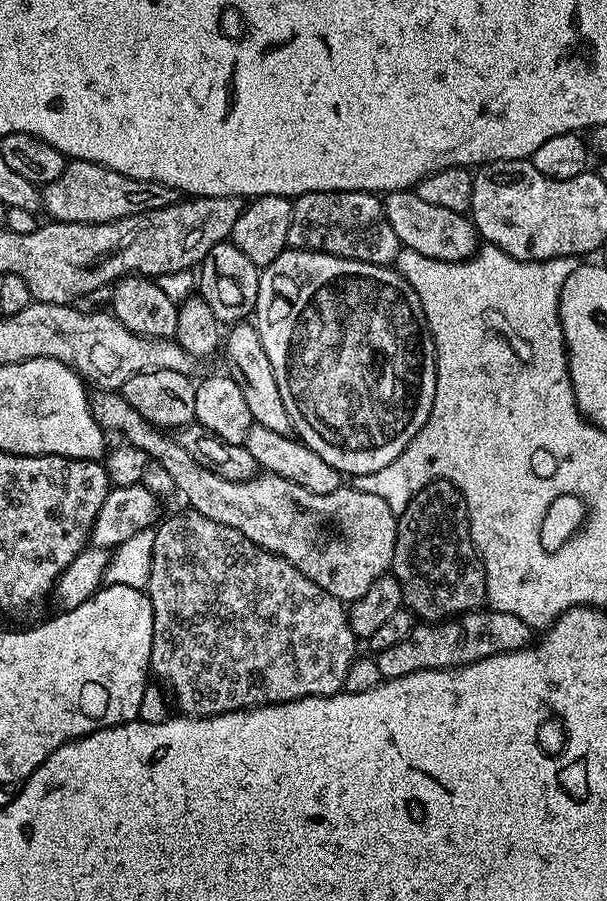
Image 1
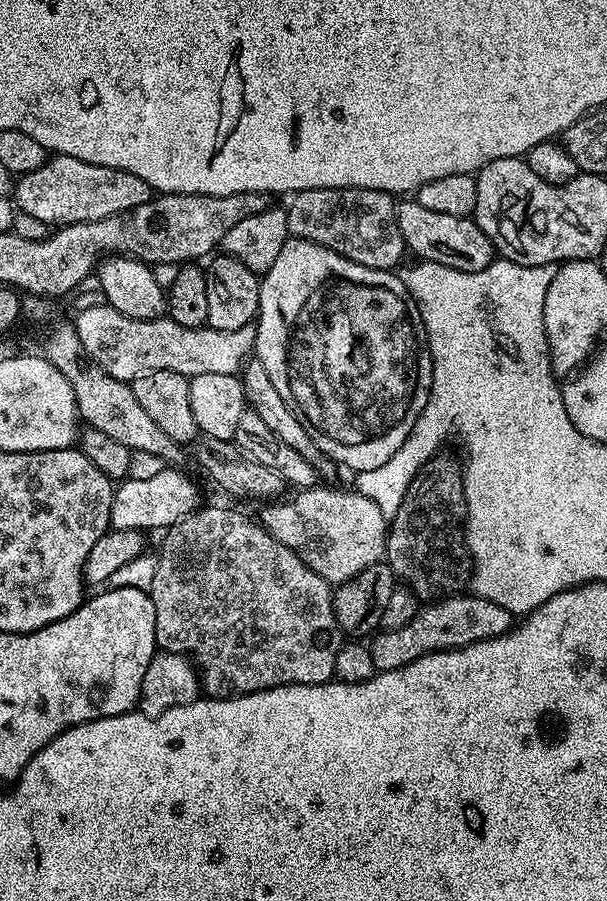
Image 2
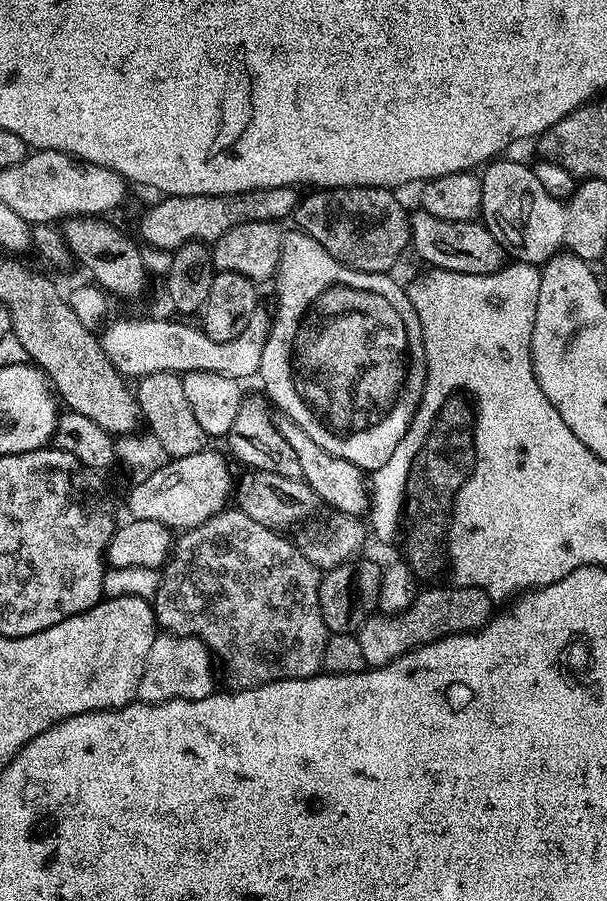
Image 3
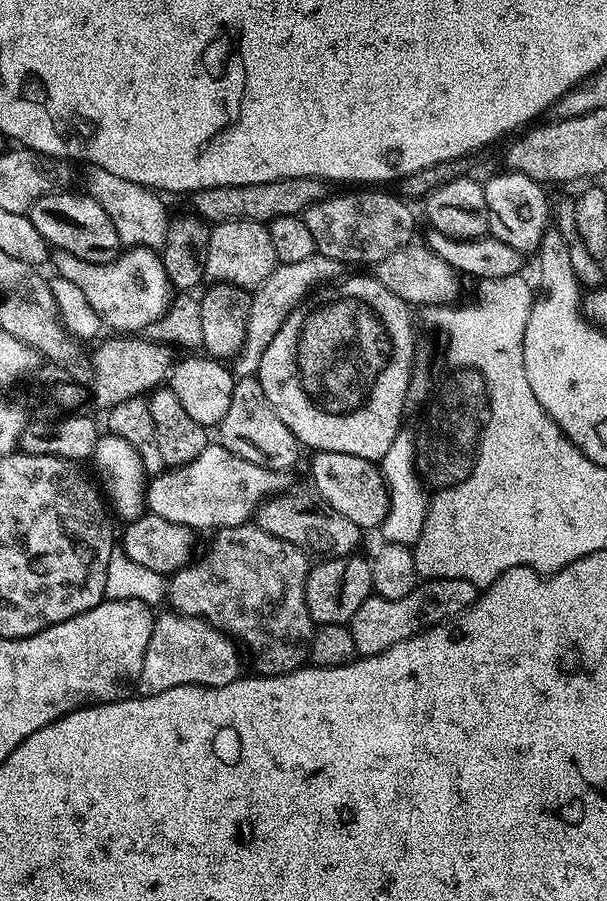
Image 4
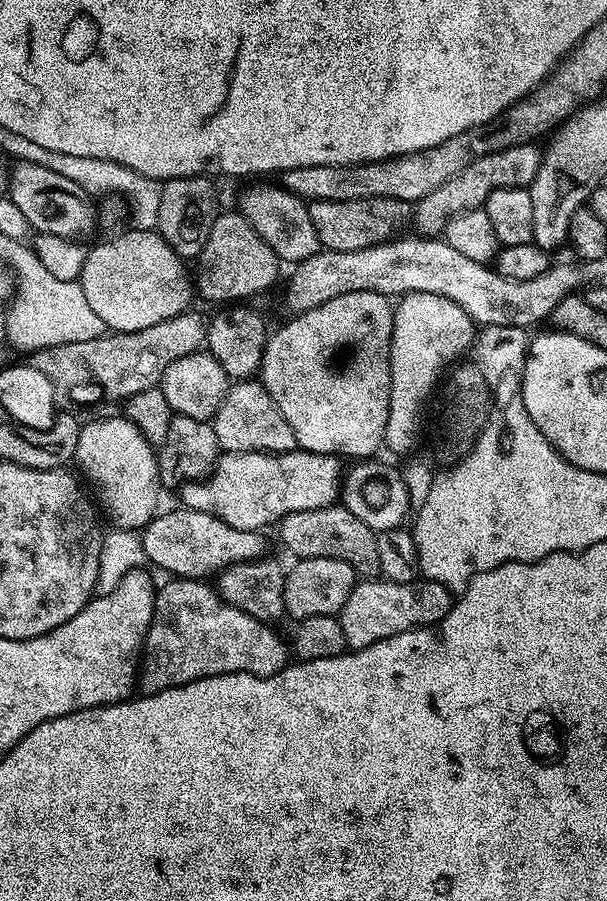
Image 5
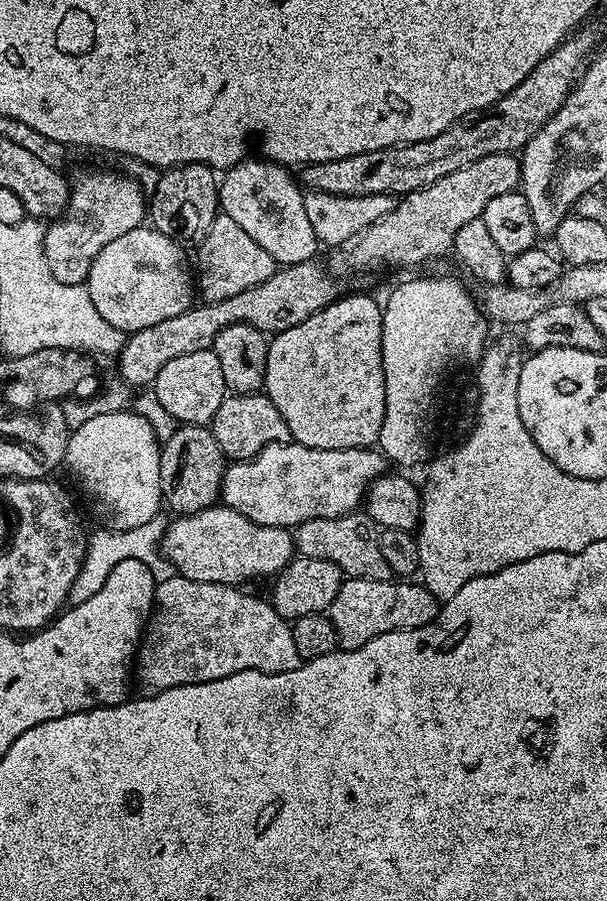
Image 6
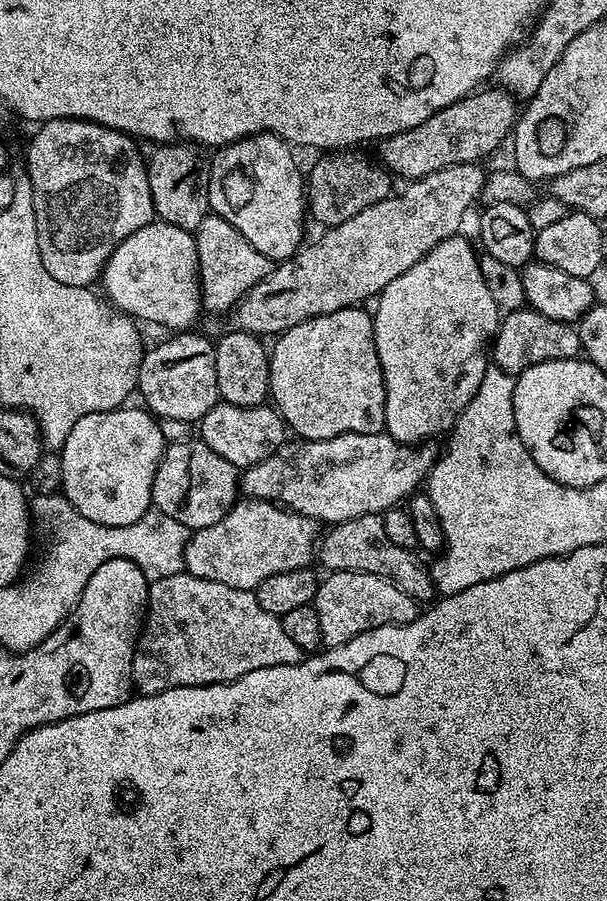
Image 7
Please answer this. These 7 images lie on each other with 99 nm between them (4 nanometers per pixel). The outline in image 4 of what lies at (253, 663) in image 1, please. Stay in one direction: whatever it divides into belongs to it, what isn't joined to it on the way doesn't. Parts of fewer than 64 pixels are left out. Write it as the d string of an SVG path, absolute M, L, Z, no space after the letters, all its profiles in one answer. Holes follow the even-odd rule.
M254 522L219 529L213 536L216 537L201 560L193 559L185 568L171 573L167 603L187 616L202 616L233 637L241 641L244 639L252 651L253 658L256 659L257 673L281 676L305 667L309 663L314 631L310 610L306 610L309 557L298 546L290 546L290 542L274 538L274 534L266 534L266 530L262 530Z

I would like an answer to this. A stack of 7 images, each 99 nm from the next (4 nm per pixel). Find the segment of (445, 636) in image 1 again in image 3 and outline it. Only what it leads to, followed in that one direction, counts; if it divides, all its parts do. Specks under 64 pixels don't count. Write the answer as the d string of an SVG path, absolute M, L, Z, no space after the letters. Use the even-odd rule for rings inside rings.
M447 586L448 588L428 588L420 590L411 605L401 612L392 615L373 614L366 618L366 622L354 633L358 643L362 646L362 653L368 666L388 664L398 659L402 654L413 652L424 644L441 640L444 636L454 636L458 632L475 632L484 627L494 615L494 602L480 588L462 588Z

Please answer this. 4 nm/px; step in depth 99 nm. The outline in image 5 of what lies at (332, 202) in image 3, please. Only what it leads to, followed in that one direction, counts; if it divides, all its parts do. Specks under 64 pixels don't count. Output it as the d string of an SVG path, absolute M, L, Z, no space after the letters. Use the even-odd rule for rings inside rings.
M366 198L365 200L355 200L354 202L311 202L308 204L310 214L310 224L312 233L316 235L316 244L324 250L366 250L370 246L385 244L393 239L396 232L408 220L408 215L412 212L413 205L406 200L395 200L394 198Z

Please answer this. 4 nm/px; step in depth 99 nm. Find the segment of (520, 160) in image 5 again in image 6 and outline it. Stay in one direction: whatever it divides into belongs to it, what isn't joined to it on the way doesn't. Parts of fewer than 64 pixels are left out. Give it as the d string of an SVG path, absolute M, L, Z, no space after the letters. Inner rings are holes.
M503 152L502 154L486 154L486 158L478 158L478 162L470 162L470 166L462 166L462 170L454 170L454 174L446 174L446 178L438 178L438 182L434 182L430 186L426 186L422 190L414 190L408 195L399 197L396 200L394 210L390 210L390 214L382 214L382 218L378 218L378 222L374 222L370 226L366 226L366 230L362 230L356 235L356 239L351 241L348 252L348 264L356 272L376 272L379 268L384 268L389 264L392 268L408 268L411 264L422 264L426 260L436 260L439 256L449 255L452 252L452 243L458 234L458 230L462 230L462 226L466 226L466 222L474 222L483 217L487 204L494 198L498 198L498 194L510 194L517 191L521 187L520 182L520 157L519 155Z

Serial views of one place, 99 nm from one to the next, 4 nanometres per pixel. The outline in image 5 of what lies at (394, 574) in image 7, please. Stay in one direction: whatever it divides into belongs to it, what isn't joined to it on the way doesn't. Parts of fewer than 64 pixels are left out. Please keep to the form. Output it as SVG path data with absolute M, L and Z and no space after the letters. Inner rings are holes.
M343 503L328 504L316 510L298 510L294 514L286 514L278 522L280 540L293 552L293 557L306 558L338 558L342 562L350 562L357 577L376 578L381 575L379 568L377 532L366 522L354 518Z

